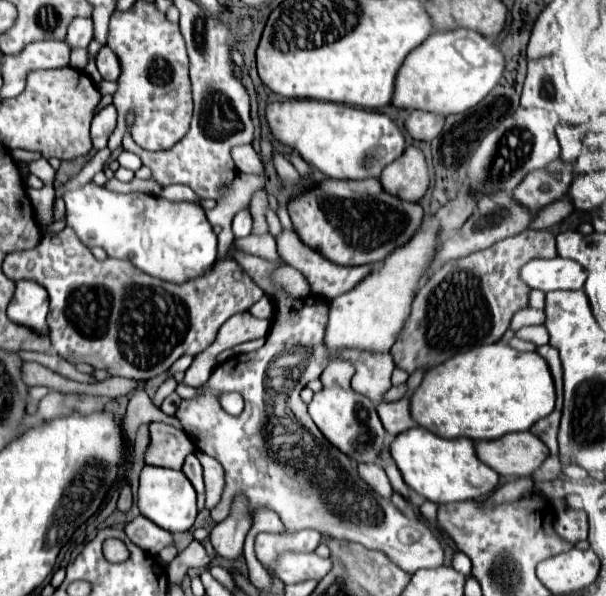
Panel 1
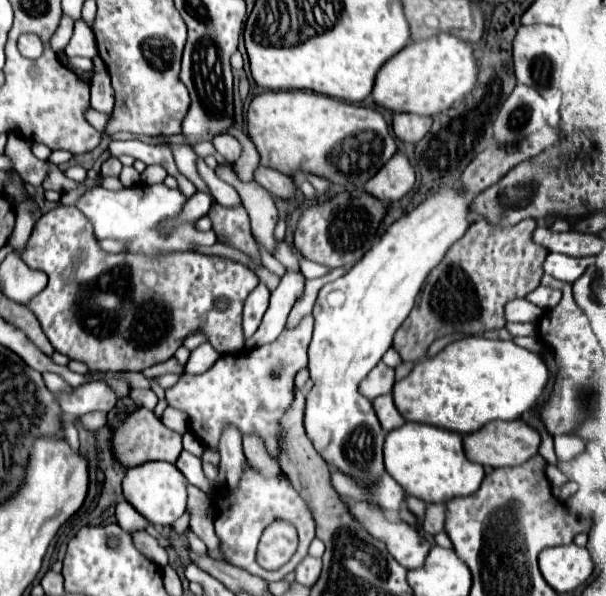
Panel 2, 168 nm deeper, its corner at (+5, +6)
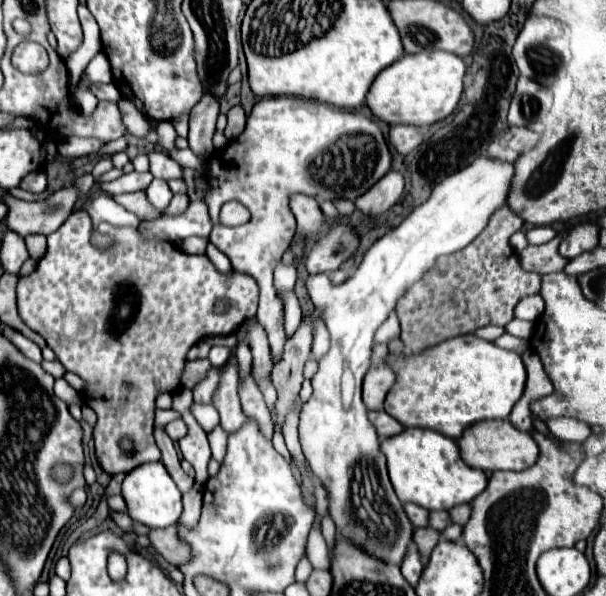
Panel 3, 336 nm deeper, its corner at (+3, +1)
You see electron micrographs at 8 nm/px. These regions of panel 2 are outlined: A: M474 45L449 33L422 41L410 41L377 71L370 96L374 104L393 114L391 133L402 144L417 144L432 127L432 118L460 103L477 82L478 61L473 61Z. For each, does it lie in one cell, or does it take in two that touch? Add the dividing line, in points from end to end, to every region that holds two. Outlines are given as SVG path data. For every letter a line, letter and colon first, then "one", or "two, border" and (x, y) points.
A: two, border (394, 113), (413, 112), (432, 117)

